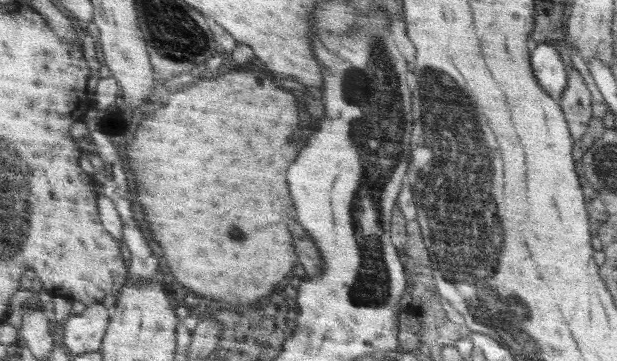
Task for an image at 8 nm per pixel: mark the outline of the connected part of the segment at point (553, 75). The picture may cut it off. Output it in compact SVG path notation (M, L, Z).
M542 43L534 50L534 74L540 85L558 102L567 85L568 73L553 45Z

